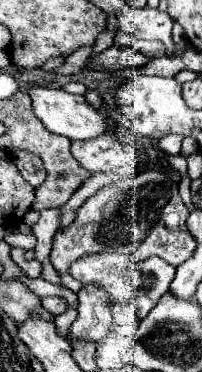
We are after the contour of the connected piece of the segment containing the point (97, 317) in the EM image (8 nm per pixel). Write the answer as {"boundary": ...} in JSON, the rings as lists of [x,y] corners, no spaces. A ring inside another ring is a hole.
{"boundary":[[[83,286],[79,296],[79,314],[69,328],[69,342],[101,340],[111,328],[111,302],[109,294],[99,286]]]}

